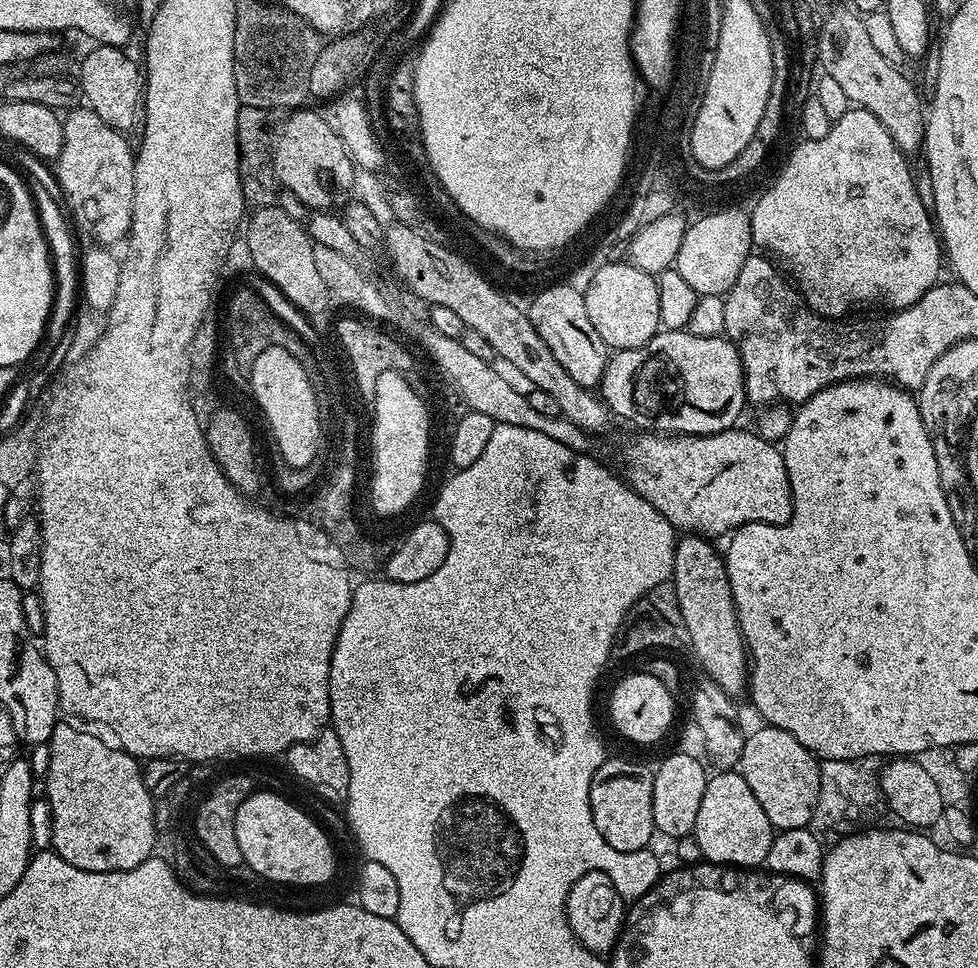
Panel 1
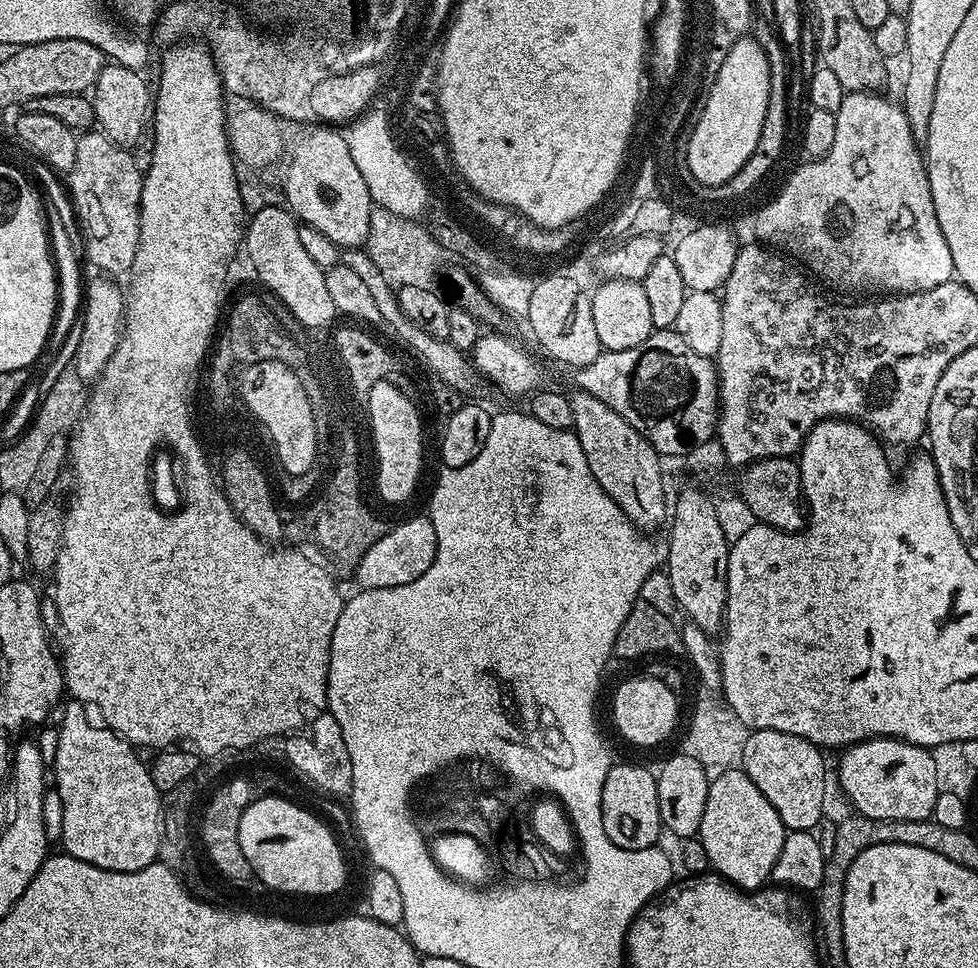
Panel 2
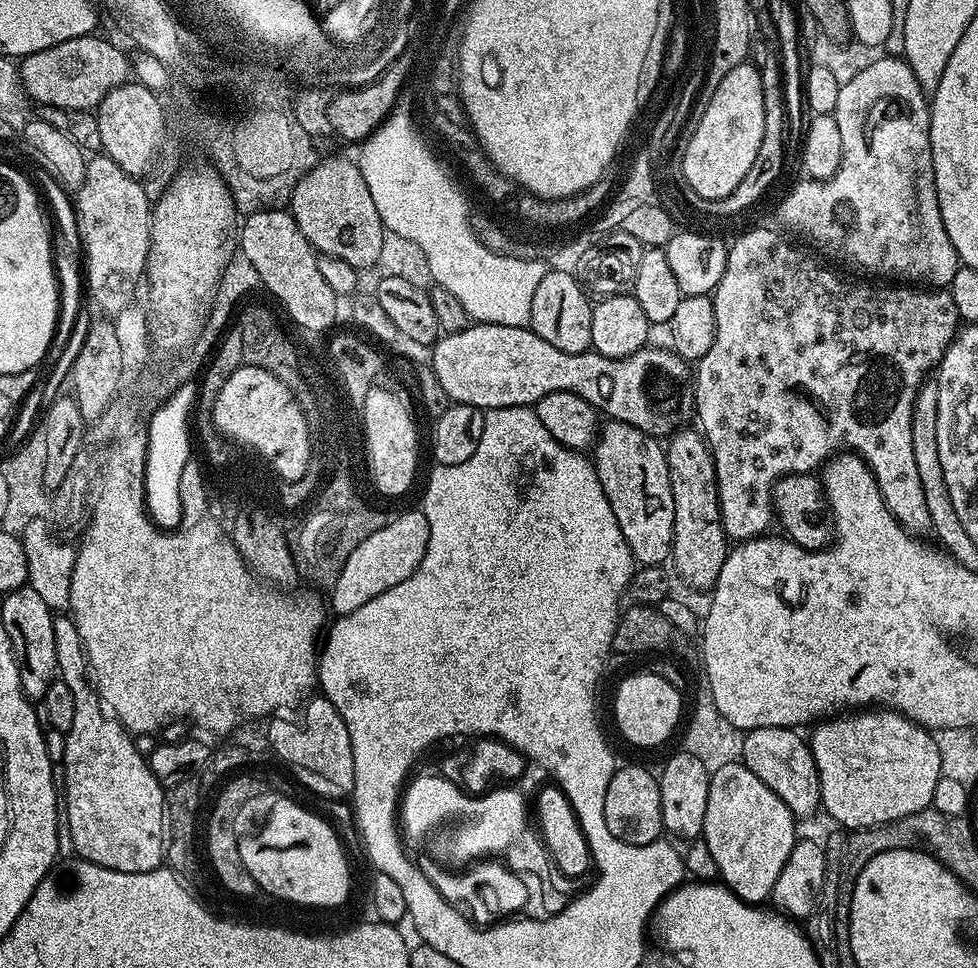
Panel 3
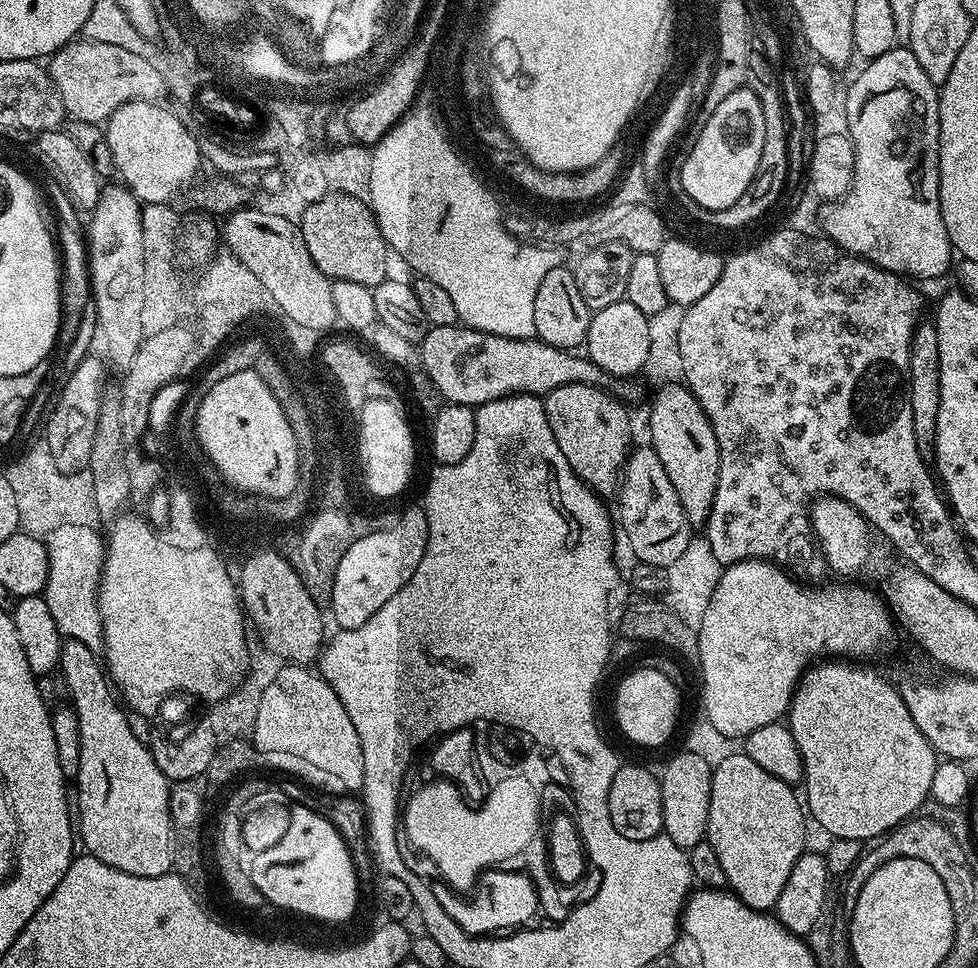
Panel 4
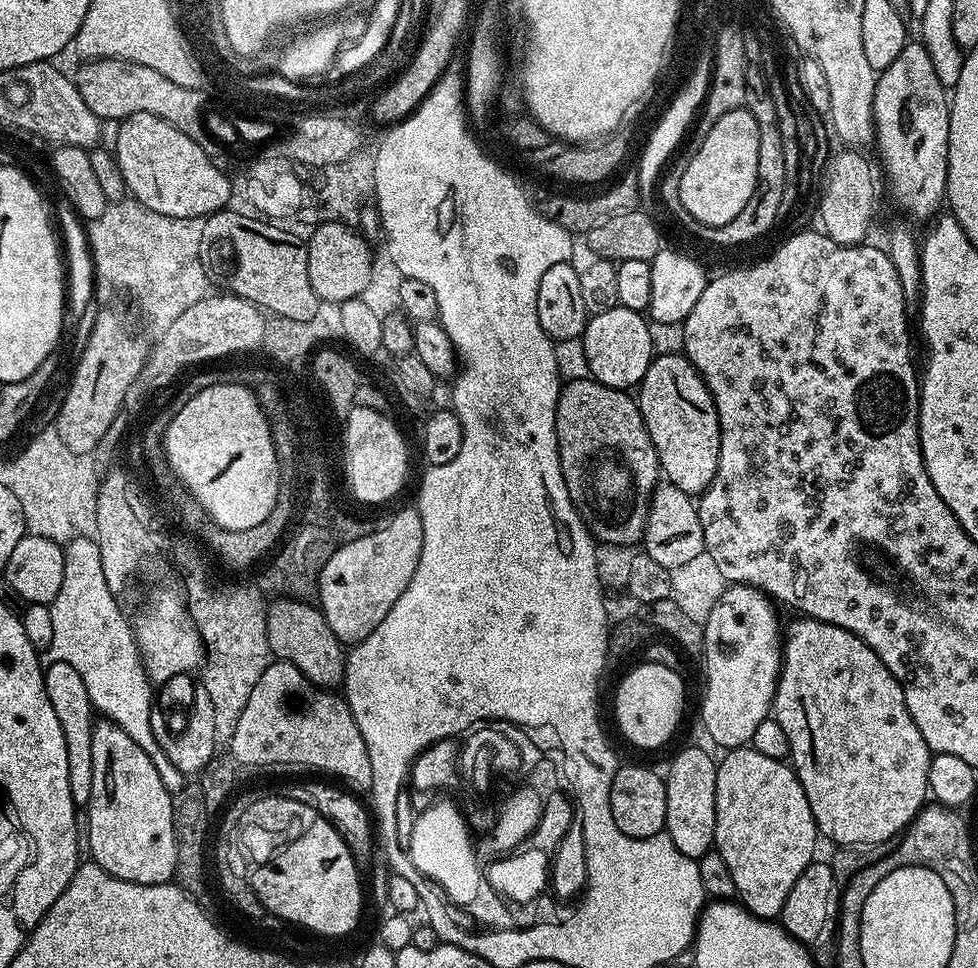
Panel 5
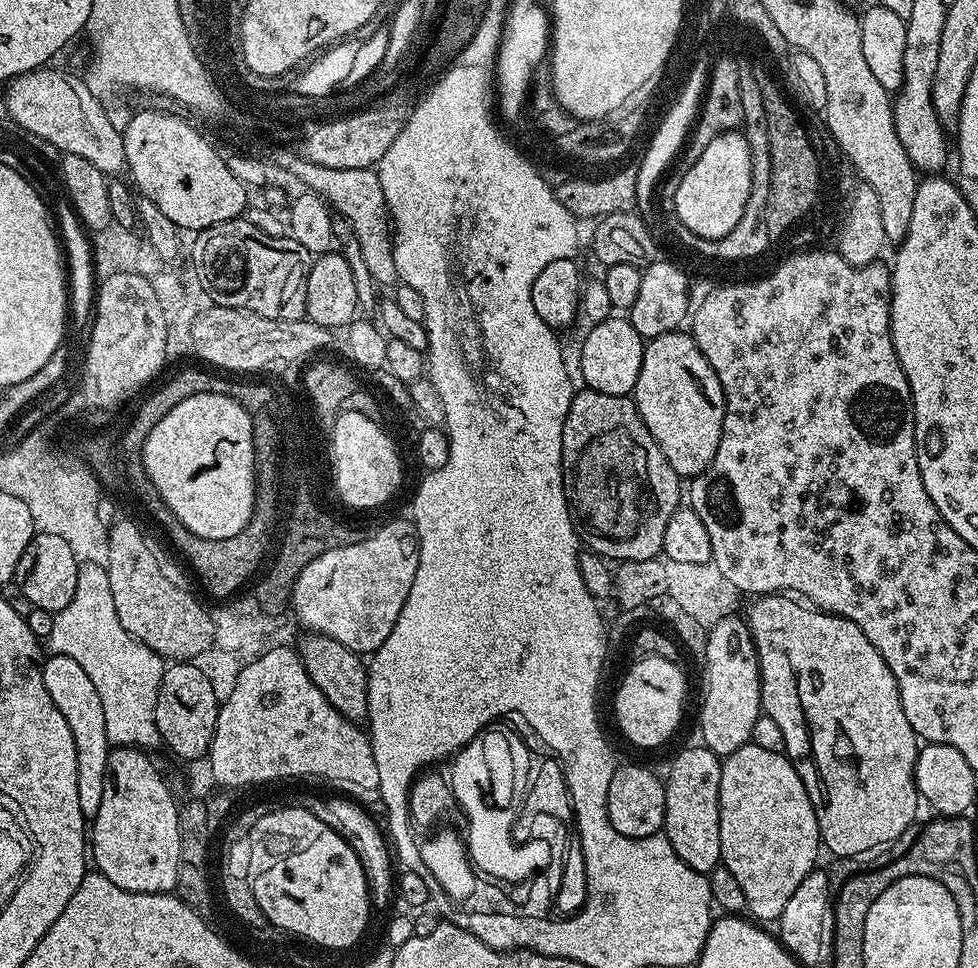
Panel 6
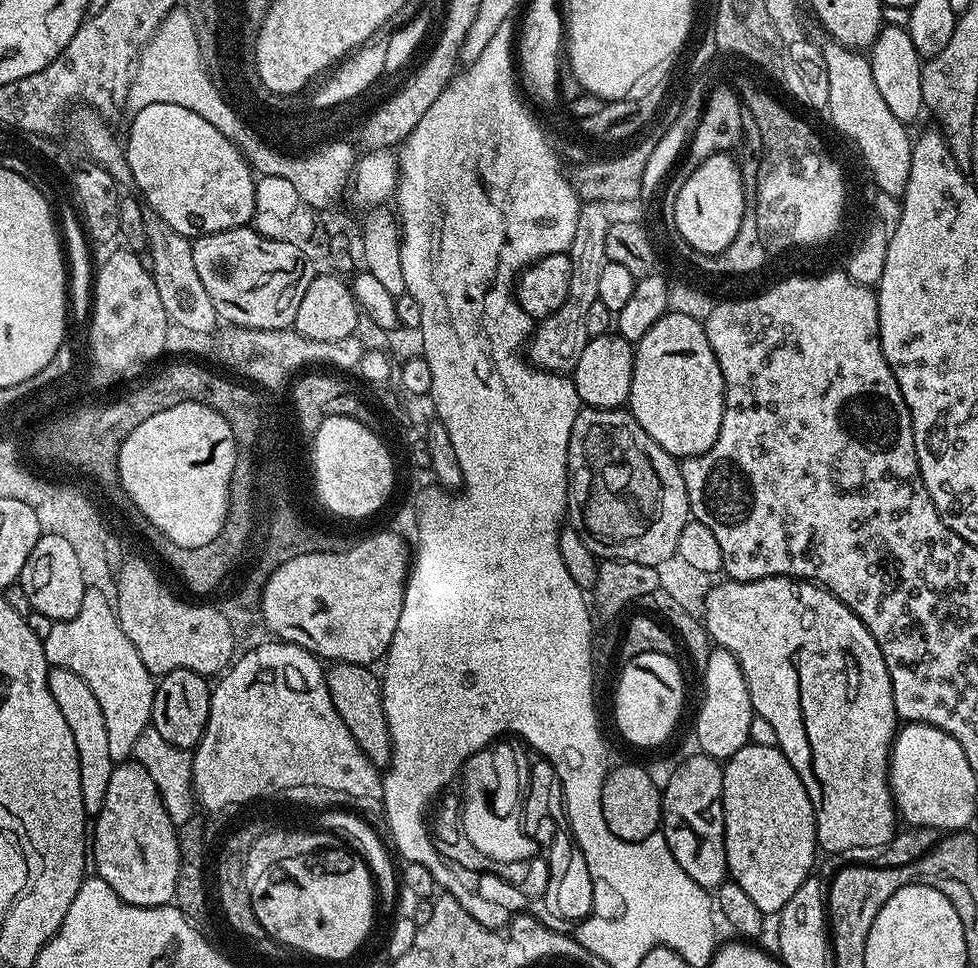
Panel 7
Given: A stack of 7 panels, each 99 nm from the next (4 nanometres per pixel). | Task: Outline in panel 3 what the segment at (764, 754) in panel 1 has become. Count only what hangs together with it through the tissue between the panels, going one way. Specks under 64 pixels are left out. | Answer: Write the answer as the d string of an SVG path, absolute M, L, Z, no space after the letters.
M791 728L751 729L744 738L744 754L742 757L742 763L751 772L758 774L758 778L762 778L762 782L766 782L766 786L770 786L770 790L774 790L774 794L778 794L778 798L782 798L782 802L786 802L786 806L792 811L792 815L797 818L812 816L821 807L818 766L814 766L809 741L805 737L803 740L799 736L800 734L799 731Z

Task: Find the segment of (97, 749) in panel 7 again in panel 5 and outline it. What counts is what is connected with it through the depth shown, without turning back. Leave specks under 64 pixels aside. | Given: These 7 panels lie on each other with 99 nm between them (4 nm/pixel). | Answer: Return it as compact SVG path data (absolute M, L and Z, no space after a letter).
M56 662L45 667L44 685L47 698L54 709L54 714L61 723L62 734L66 741L66 756L69 763L67 771L70 778L71 798L77 807L85 807L90 798L93 785L93 762L91 761L91 739L93 737L94 709L89 702L89 692L78 670L68 662Z

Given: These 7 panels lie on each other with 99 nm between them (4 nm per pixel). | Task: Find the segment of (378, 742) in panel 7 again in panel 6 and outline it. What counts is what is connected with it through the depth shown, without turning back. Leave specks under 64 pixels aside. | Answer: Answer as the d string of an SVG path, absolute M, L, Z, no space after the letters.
M305 631L303 635L298 640L298 651L306 674L310 674L310 682L322 690L326 702L330 702L338 714L353 722L367 721L368 669L361 653L342 646L342 642L334 642L334 638L324 636L321 632Z

